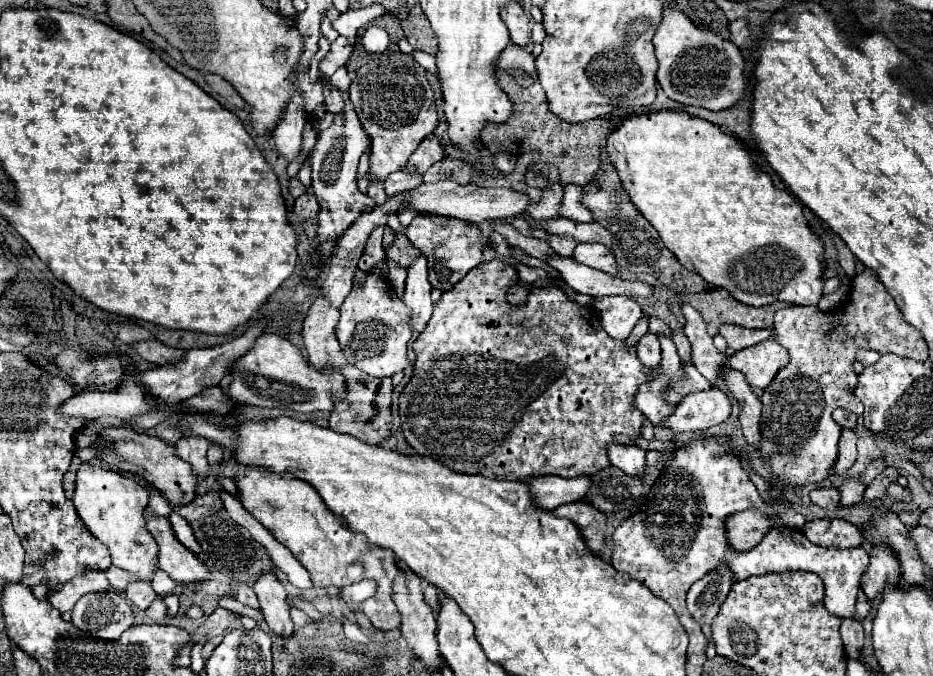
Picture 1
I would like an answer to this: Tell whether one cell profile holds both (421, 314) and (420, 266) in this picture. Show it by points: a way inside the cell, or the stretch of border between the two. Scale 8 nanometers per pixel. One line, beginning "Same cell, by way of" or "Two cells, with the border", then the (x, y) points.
Same cell, by way of (419, 291)

